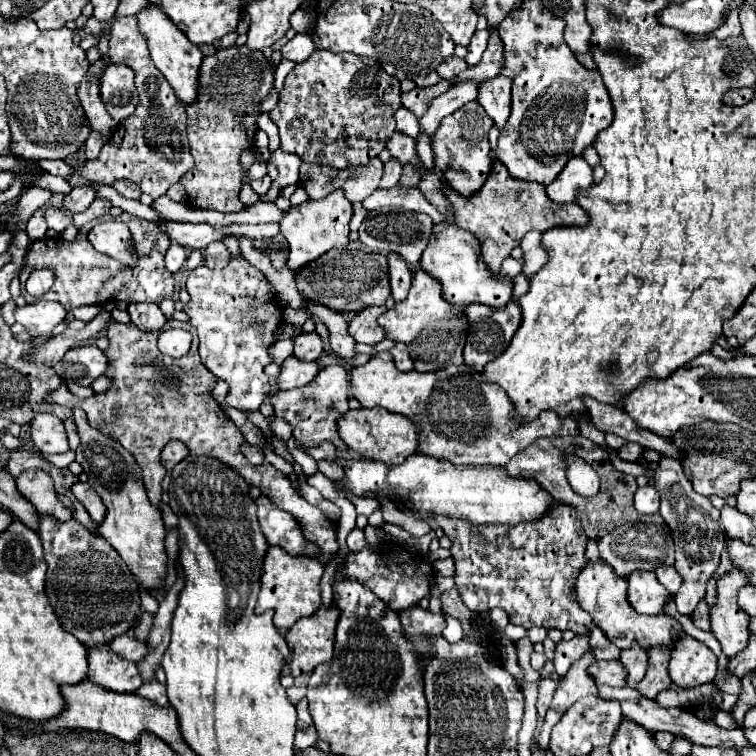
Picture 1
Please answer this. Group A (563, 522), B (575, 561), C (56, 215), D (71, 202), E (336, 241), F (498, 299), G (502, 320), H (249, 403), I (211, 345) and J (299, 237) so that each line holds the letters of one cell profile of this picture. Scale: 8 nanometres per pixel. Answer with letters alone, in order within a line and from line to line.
A B
C
D
E J
F
G
H I

